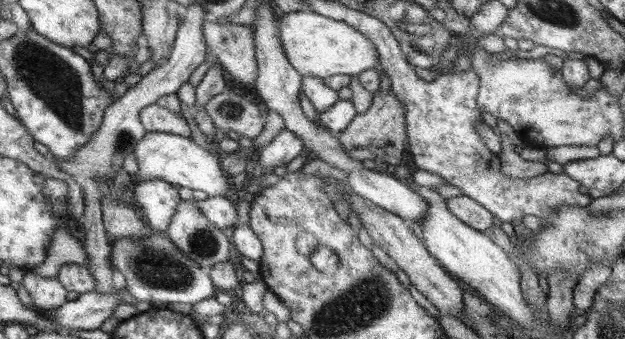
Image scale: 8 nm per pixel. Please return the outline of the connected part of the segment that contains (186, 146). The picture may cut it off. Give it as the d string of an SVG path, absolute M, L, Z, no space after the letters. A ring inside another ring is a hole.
M148 131L139 144L136 144L133 153L138 163L138 172L132 176L132 183L164 180L177 187L206 192L208 197L220 198L227 198L228 192L233 189L232 179L222 171L217 152L202 149L191 138Z

